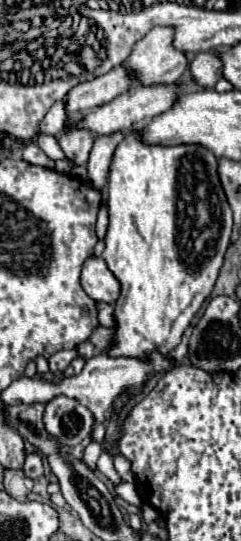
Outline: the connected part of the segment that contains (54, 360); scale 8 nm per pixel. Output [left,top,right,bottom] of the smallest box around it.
[49,349,77,373]

